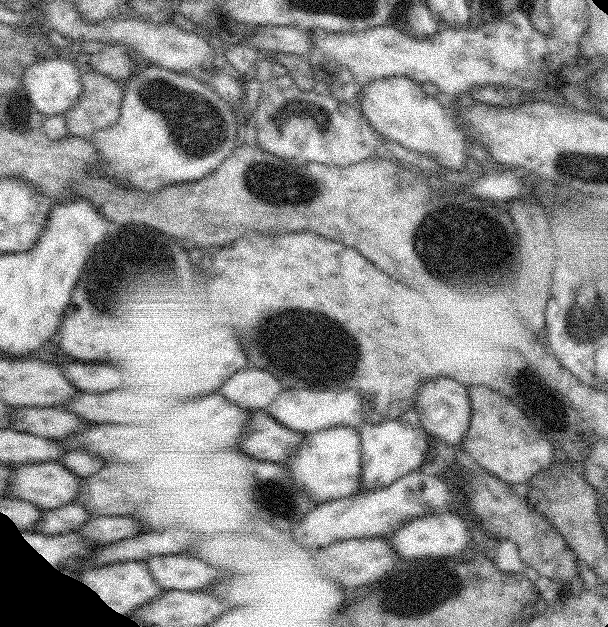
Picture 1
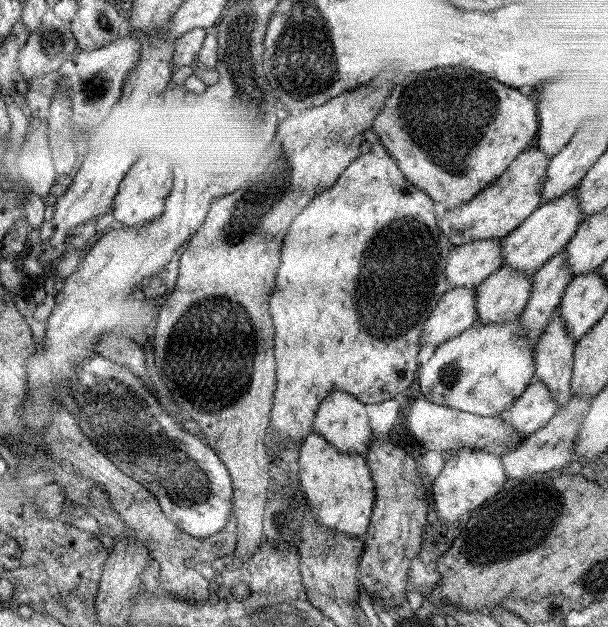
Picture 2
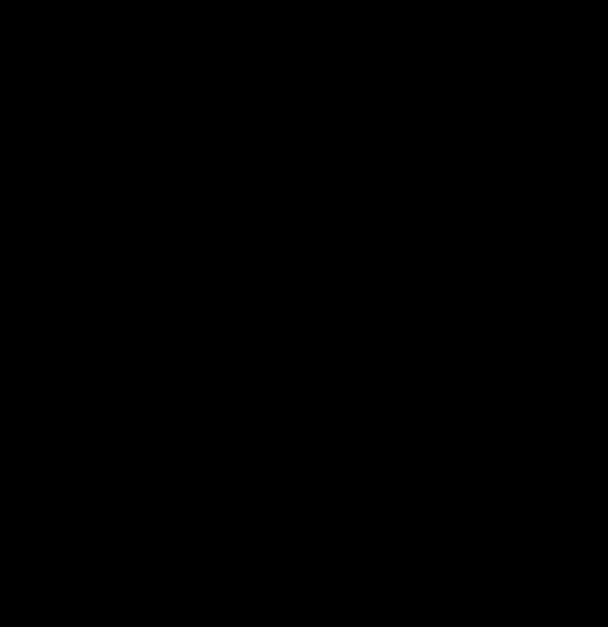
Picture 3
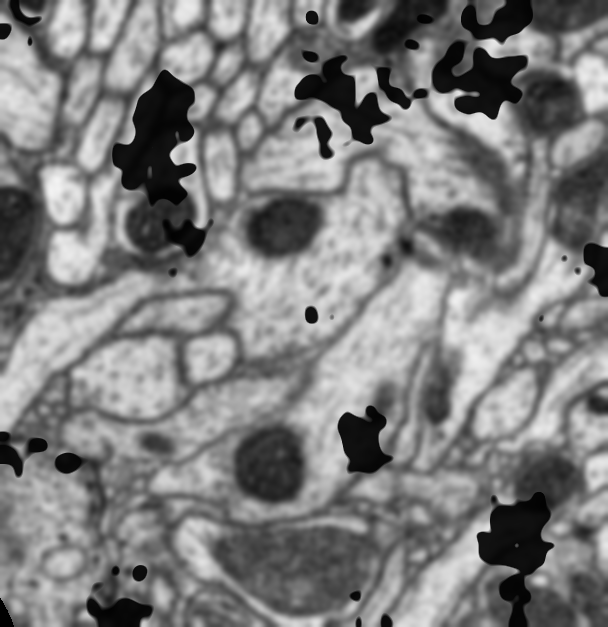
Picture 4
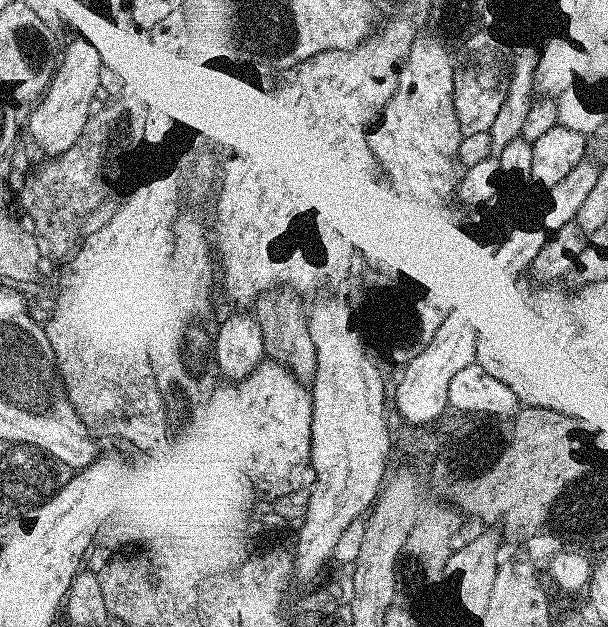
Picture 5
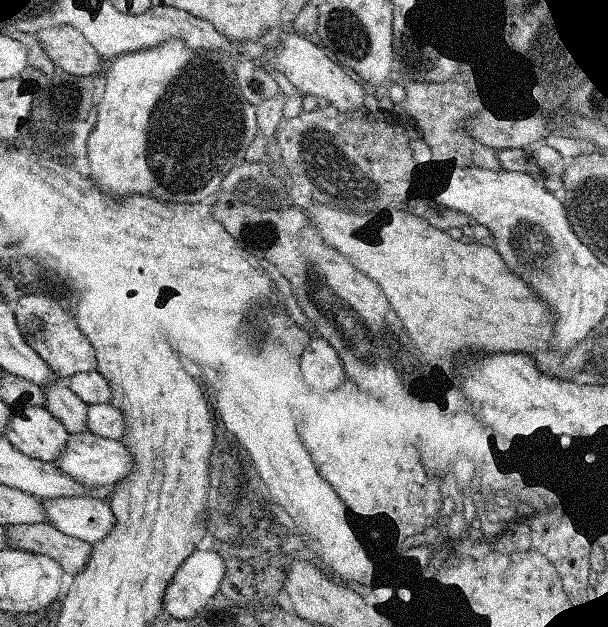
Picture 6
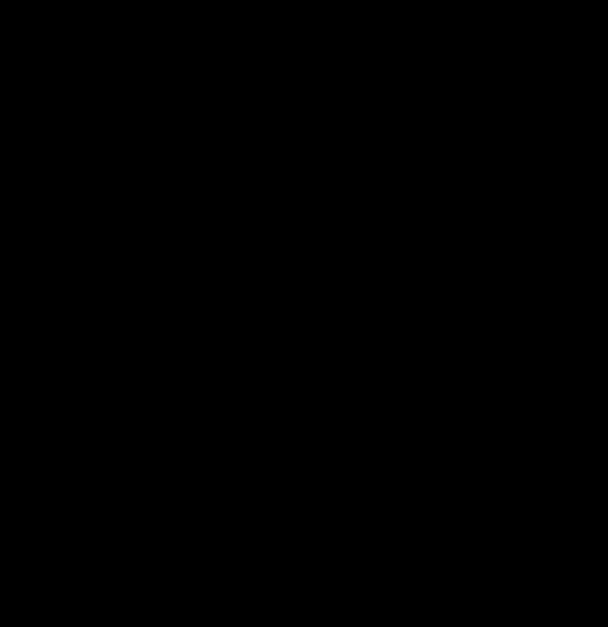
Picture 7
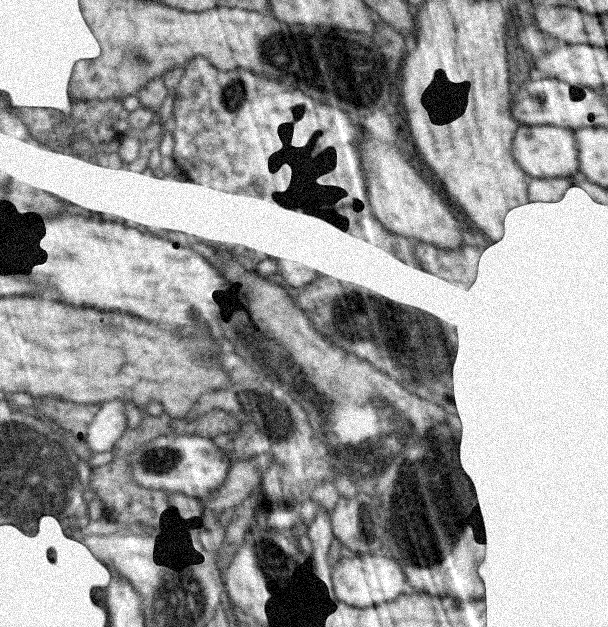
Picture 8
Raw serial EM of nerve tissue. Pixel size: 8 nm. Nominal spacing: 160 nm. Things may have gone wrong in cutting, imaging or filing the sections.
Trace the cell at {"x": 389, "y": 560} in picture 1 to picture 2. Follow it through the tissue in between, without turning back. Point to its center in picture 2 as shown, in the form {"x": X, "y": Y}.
{"x": 552, "y": 446}

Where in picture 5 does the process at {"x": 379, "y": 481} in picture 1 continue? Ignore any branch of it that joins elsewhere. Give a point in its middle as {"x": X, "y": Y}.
{"x": 473, "y": 390}

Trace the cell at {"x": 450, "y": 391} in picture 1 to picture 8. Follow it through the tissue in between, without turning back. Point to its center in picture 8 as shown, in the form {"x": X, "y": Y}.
{"x": 298, "y": 268}

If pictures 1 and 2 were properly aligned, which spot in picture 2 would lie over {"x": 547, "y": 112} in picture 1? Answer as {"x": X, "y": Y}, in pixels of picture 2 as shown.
{"x": 54, "y": 327}

